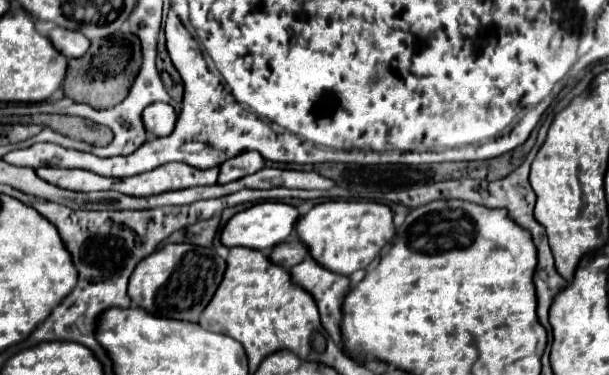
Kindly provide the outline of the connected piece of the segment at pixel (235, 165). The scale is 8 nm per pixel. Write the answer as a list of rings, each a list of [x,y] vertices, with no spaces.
[[[244,151],[228,161],[224,161],[224,165],[220,165],[220,177],[218,183],[230,183],[236,181],[238,177],[246,177],[252,175],[256,171],[260,171],[264,167],[264,159],[260,153],[256,151]]]

